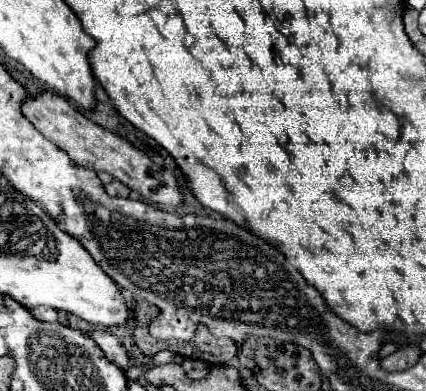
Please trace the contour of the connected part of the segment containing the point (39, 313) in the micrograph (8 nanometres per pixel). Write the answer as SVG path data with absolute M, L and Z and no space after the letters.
M32 307L30 309L32 315L36 319L44 319L44 321L58 321L58 311L52 307Z

